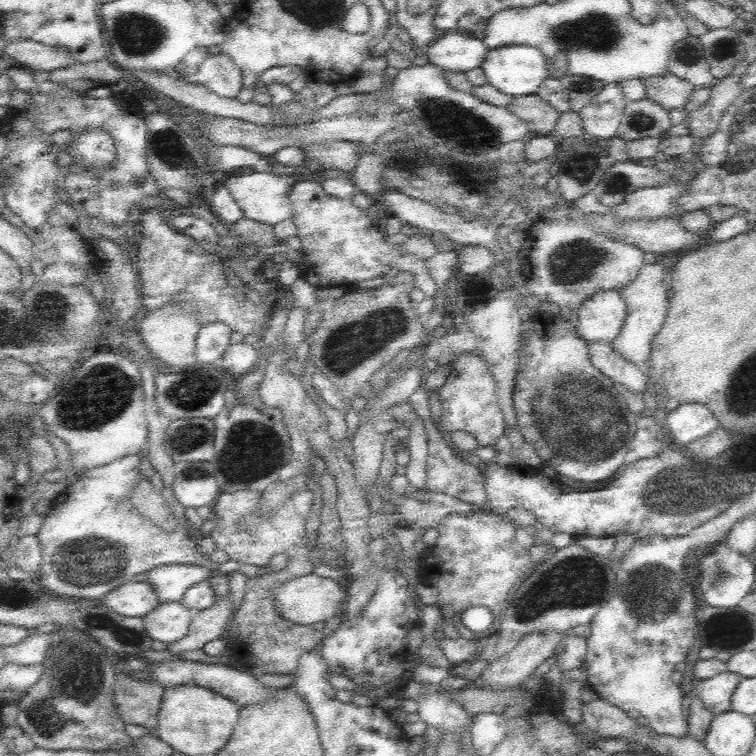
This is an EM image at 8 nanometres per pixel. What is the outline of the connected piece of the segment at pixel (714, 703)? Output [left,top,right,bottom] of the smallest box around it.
[696,672,744,716]

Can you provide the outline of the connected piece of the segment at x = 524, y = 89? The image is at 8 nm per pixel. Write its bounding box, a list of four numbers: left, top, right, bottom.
[480,46,550,98]

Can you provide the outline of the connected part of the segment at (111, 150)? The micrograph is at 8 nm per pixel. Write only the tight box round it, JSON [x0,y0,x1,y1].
[58,128,116,168]

